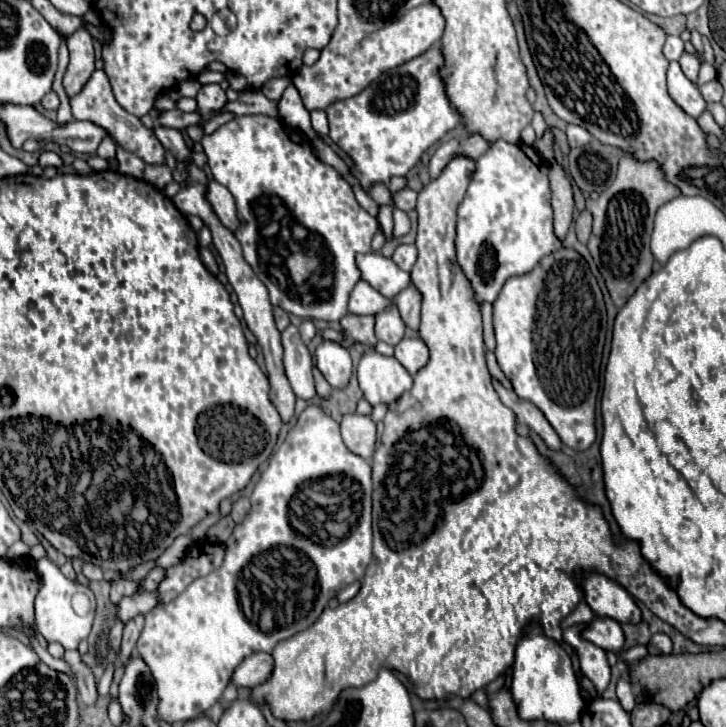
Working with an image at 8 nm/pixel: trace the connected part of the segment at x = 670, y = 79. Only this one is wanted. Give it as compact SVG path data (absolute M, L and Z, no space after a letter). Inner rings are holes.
M677 61L669 63L667 69L667 85L669 85L669 95L671 99L693 119L697 119L705 111L705 99L701 97L699 89L695 83L691 83Z

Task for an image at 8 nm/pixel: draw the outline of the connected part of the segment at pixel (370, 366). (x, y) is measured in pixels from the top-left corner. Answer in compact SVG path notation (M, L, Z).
M375 349L361 357L357 375L359 387L371 405L393 403L413 385L413 377L395 357L381 355Z

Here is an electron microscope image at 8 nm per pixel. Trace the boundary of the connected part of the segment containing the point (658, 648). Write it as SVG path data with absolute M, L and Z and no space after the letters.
M655 633L647 647L649 647L649 655L669 655L673 651L673 643L665 633Z

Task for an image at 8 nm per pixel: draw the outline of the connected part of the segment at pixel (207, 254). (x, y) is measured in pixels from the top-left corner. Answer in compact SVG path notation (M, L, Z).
M208 248L200 249L200 257L207 269L215 276L219 273L219 267L212 252Z

